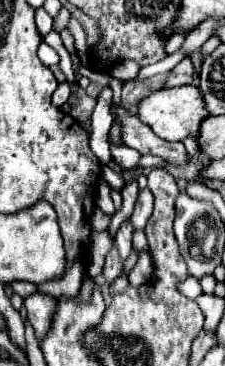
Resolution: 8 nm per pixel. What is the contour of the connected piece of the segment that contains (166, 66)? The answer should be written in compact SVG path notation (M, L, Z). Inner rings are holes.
M177 50L172 55L164 58L163 60L155 63L153 65L144 66L141 68L140 73L134 78L135 81L138 79L145 79L146 77L151 77L156 75L164 75L164 81L166 77L170 75L170 71L184 58L185 53Z

